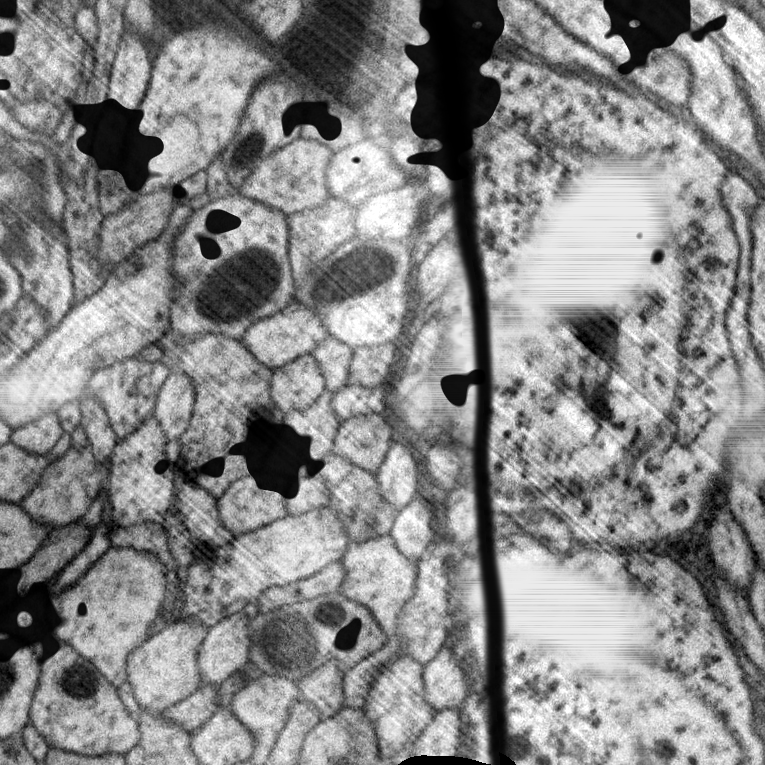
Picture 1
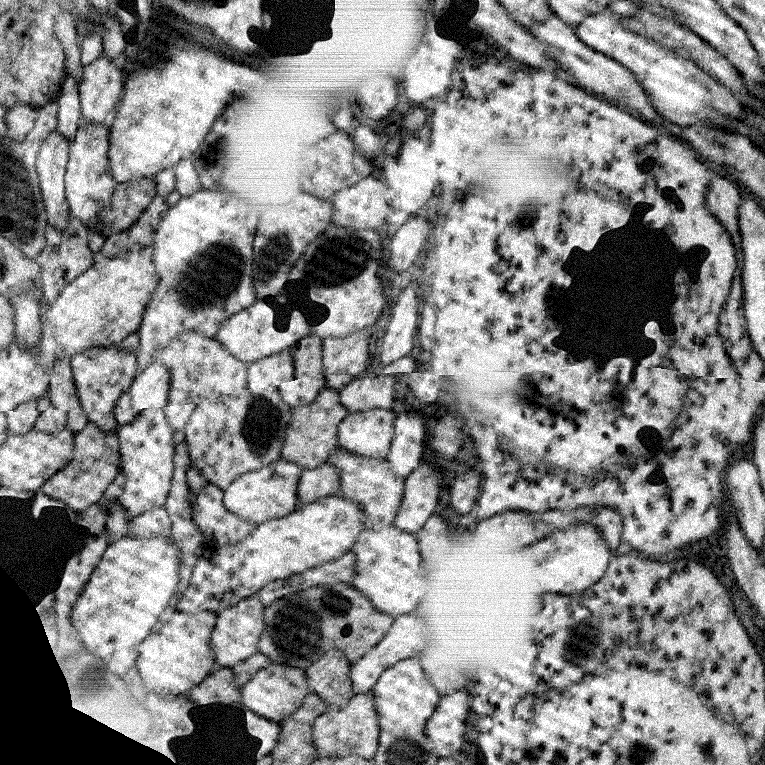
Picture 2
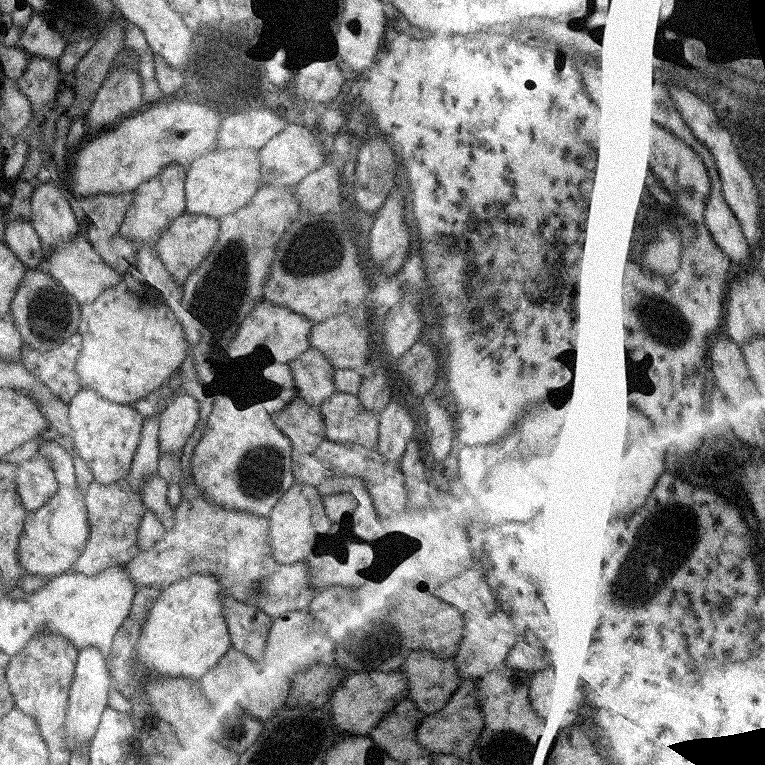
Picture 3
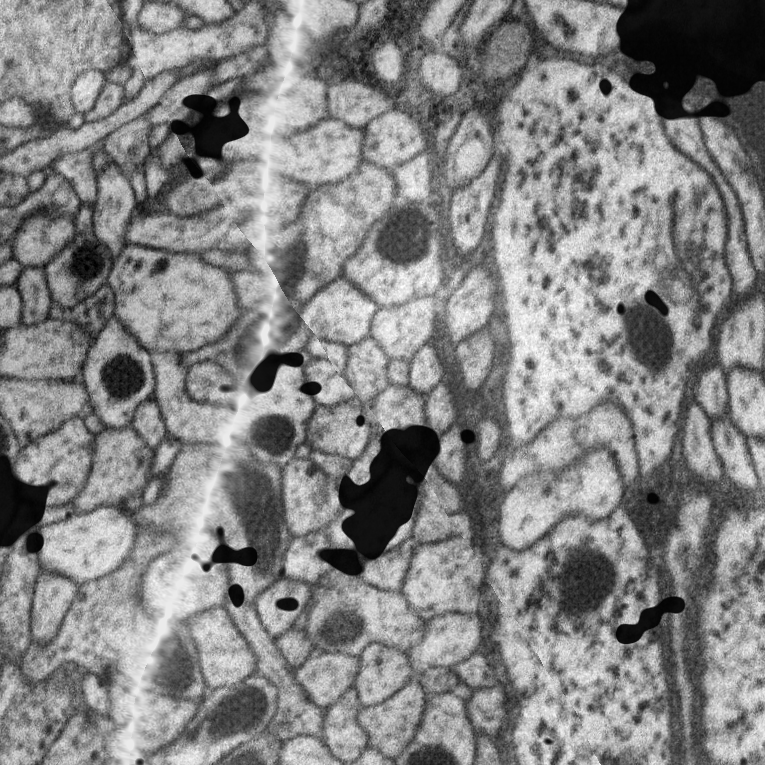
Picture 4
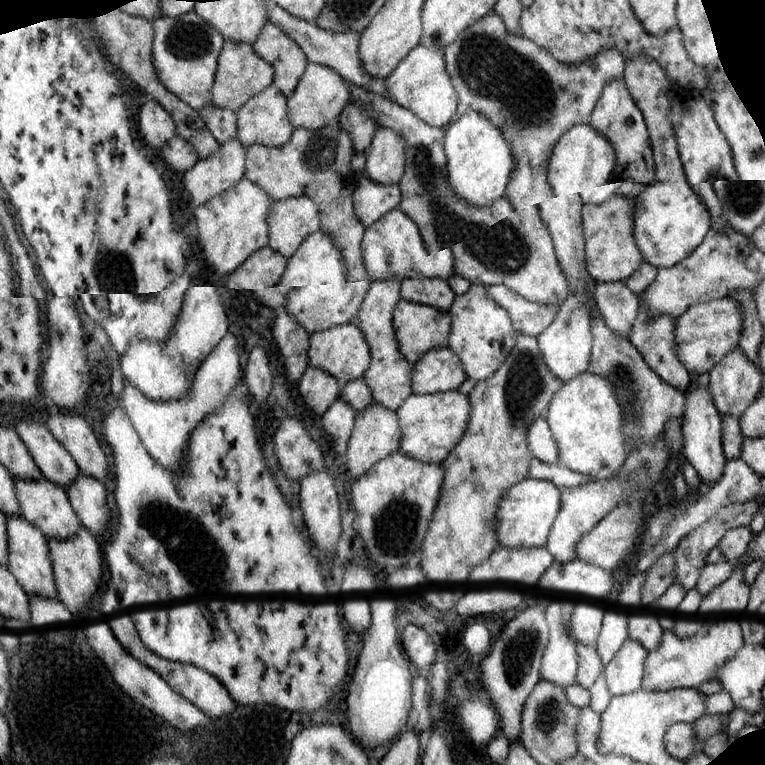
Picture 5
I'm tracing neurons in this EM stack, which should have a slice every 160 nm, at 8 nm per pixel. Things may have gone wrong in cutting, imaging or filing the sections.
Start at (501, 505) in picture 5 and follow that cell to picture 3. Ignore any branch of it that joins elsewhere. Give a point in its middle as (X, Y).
(184, 249)

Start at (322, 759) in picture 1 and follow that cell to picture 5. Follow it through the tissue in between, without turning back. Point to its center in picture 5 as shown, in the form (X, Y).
(239, 74)

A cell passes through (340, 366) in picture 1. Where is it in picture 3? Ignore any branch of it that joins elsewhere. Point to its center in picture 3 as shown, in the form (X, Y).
(315, 377)

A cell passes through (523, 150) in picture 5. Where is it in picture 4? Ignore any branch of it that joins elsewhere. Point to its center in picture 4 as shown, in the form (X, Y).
(106, 631)

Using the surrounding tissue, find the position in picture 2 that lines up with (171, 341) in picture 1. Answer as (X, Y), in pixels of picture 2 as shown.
(143, 334)

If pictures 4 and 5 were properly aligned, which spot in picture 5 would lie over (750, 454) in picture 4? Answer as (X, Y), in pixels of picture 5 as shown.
(14, 436)

